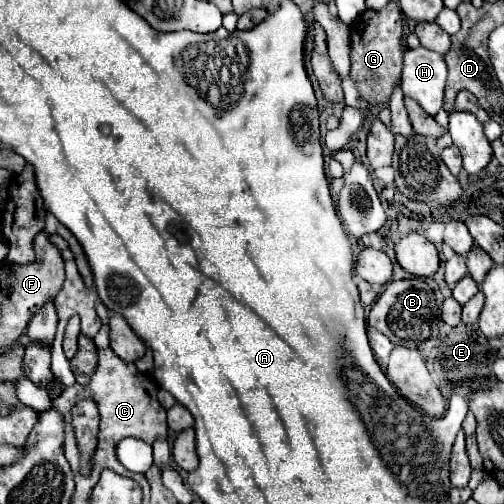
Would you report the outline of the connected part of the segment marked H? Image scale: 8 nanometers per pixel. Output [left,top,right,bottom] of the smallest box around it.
[402,46,446,116]

